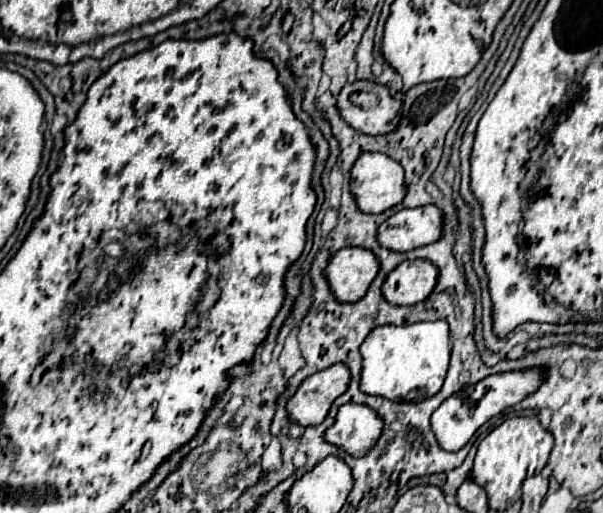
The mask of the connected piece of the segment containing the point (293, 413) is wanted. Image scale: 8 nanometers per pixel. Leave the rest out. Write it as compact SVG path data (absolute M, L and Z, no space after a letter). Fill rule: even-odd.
M336 363L324 371L308 377L296 395L288 401L290 419L304 427L320 425L332 403L348 389L350 385L350 369L344 363Z

